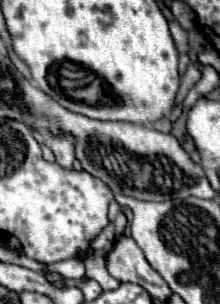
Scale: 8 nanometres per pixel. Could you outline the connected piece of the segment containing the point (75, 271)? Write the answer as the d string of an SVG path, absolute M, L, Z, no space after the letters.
M70 258L70 260L56 262L56 264L48 264L42 270L42 274L48 274L48 272L56 272L62 278L68 278L68 280L80 280L84 276L84 264L78 258Z

